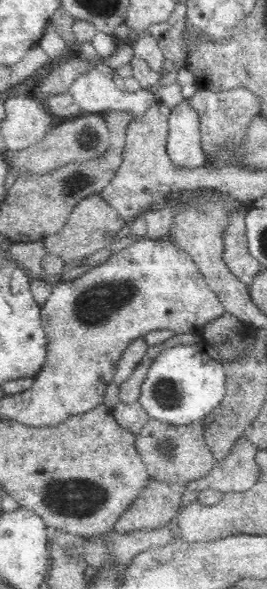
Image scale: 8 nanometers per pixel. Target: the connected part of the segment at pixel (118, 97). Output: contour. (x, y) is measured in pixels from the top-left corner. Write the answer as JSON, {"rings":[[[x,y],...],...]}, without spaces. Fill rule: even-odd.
{"rings":[[[84,42],[76,48],[77,54],[87,61],[91,68],[77,77],[70,86],[69,93],[73,96],[74,103],[78,104],[83,114],[94,114],[103,116],[106,112],[132,112],[133,118],[143,116],[145,111],[154,103],[155,94],[151,90],[140,90],[134,93],[122,92],[114,84],[112,76],[115,73],[112,67],[104,62],[98,55],[92,42]]]}

